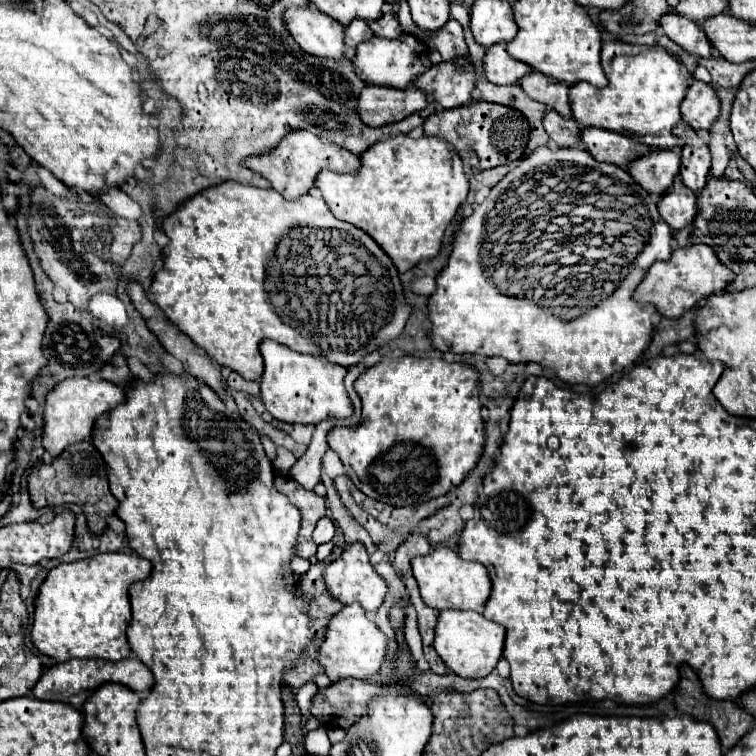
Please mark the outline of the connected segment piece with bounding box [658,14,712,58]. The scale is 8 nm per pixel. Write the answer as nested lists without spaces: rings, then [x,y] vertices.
[[[664,14],[658,24],[672,42],[682,46],[692,56],[698,56],[698,58],[712,56],[712,52],[710,52],[712,46],[708,42],[706,34],[702,34],[702,30],[692,20],[678,16],[678,14]]]

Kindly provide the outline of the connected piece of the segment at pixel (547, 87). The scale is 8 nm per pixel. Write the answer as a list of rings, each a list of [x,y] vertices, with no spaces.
[[[530,72],[528,76],[520,78],[520,88],[528,94],[528,98],[542,102],[546,108],[556,110],[564,118],[572,118],[570,100],[568,100],[568,86],[562,82],[548,82],[544,74]]]

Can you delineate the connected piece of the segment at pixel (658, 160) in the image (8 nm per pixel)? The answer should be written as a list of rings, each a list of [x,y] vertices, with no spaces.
[[[654,150],[652,154],[636,158],[628,166],[632,178],[648,192],[648,194],[664,194],[674,176],[680,170],[680,154],[672,150]]]

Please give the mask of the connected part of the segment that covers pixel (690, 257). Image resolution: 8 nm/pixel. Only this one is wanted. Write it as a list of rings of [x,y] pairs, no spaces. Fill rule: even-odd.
[[[692,244],[686,248],[676,248],[666,262],[654,262],[638,288],[634,290],[634,300],[642,304],[652,304],[664,318],[680,318],[684,312],[692,310],[700,300],[710,294],[724,292],[726,284],[734,280],[734,272],[722,266],[714,250],[706,244]]]

